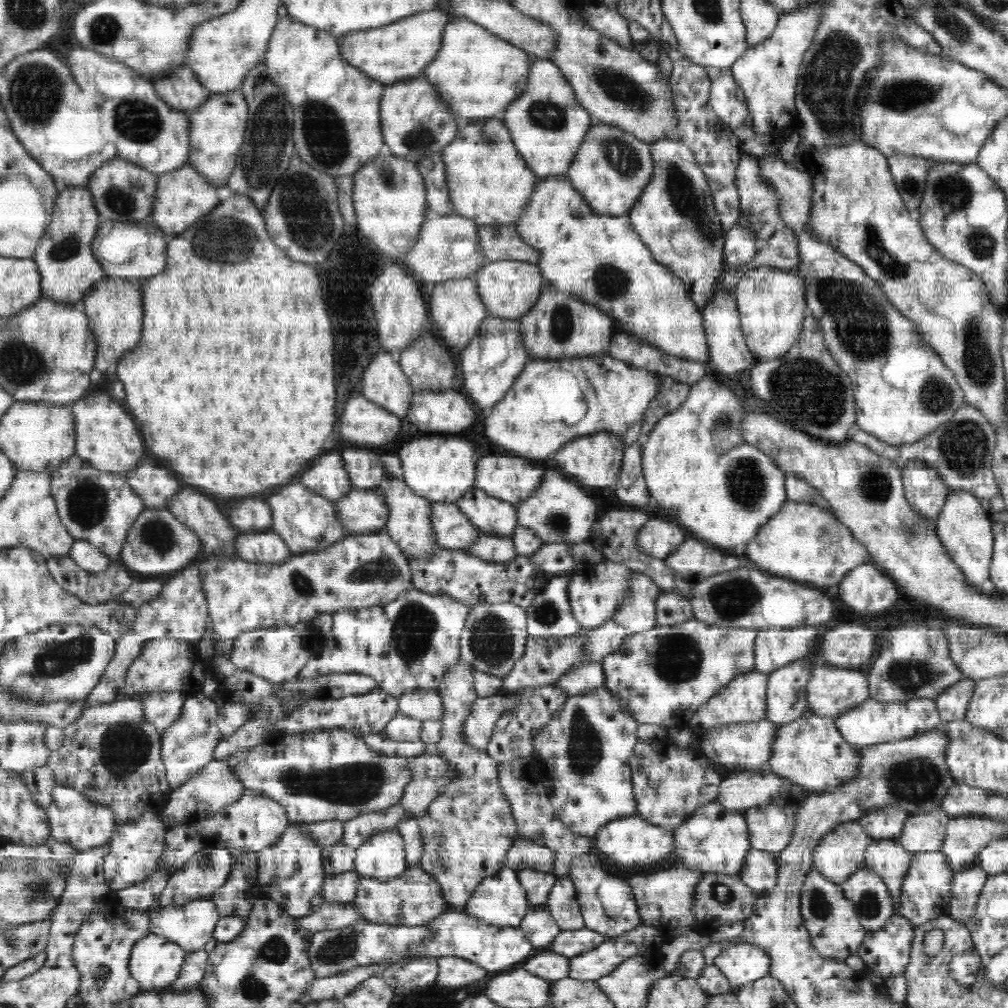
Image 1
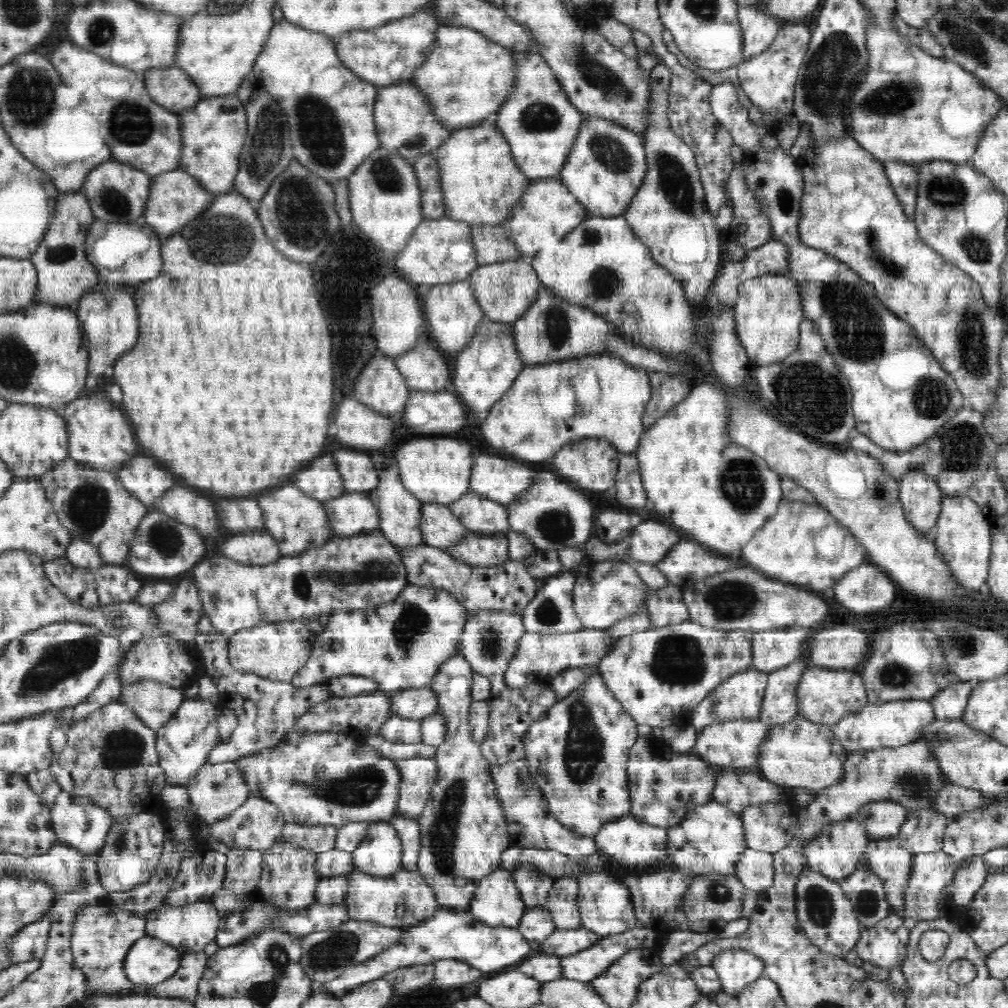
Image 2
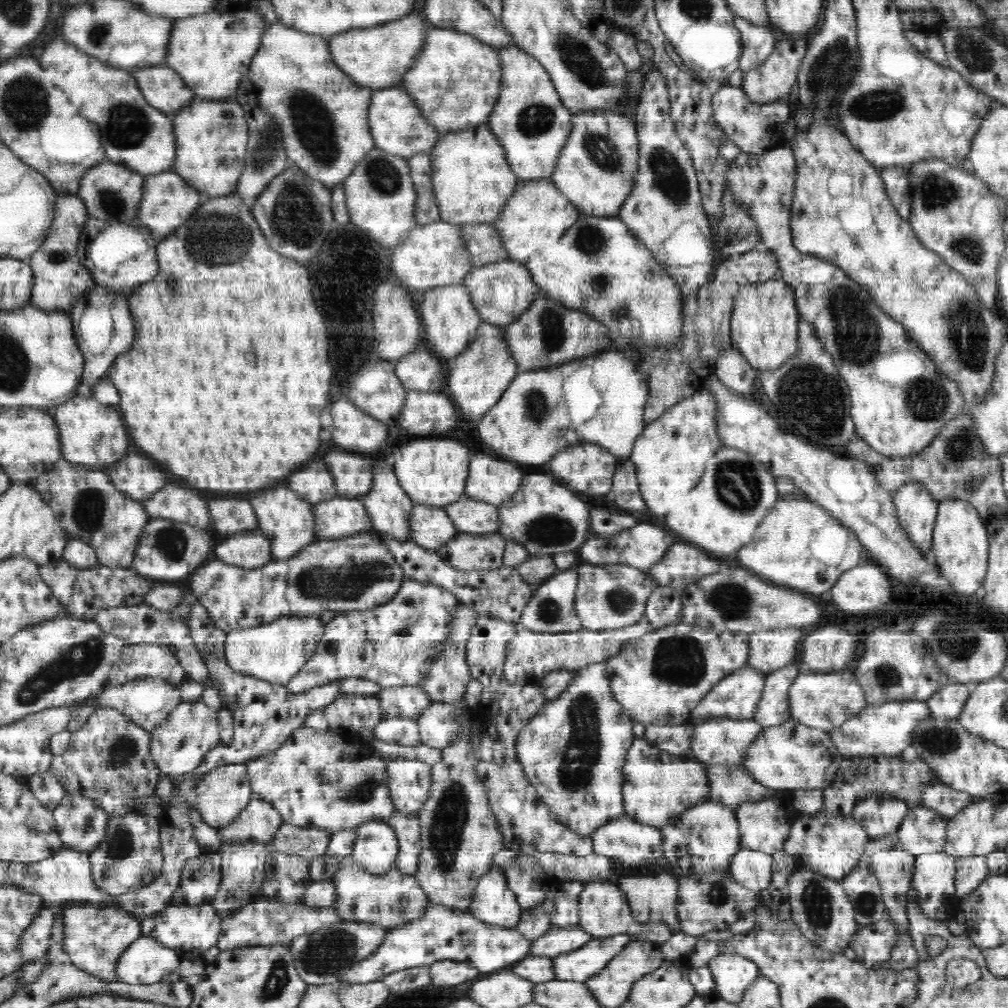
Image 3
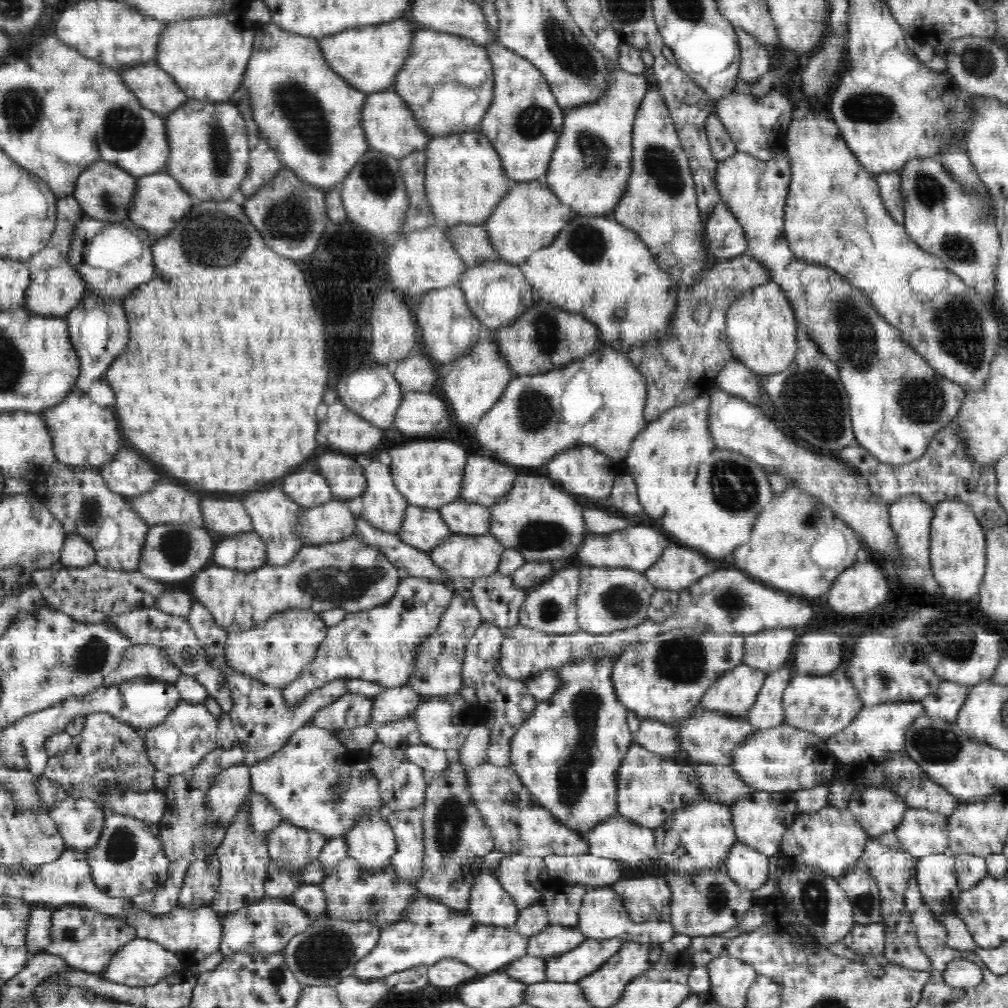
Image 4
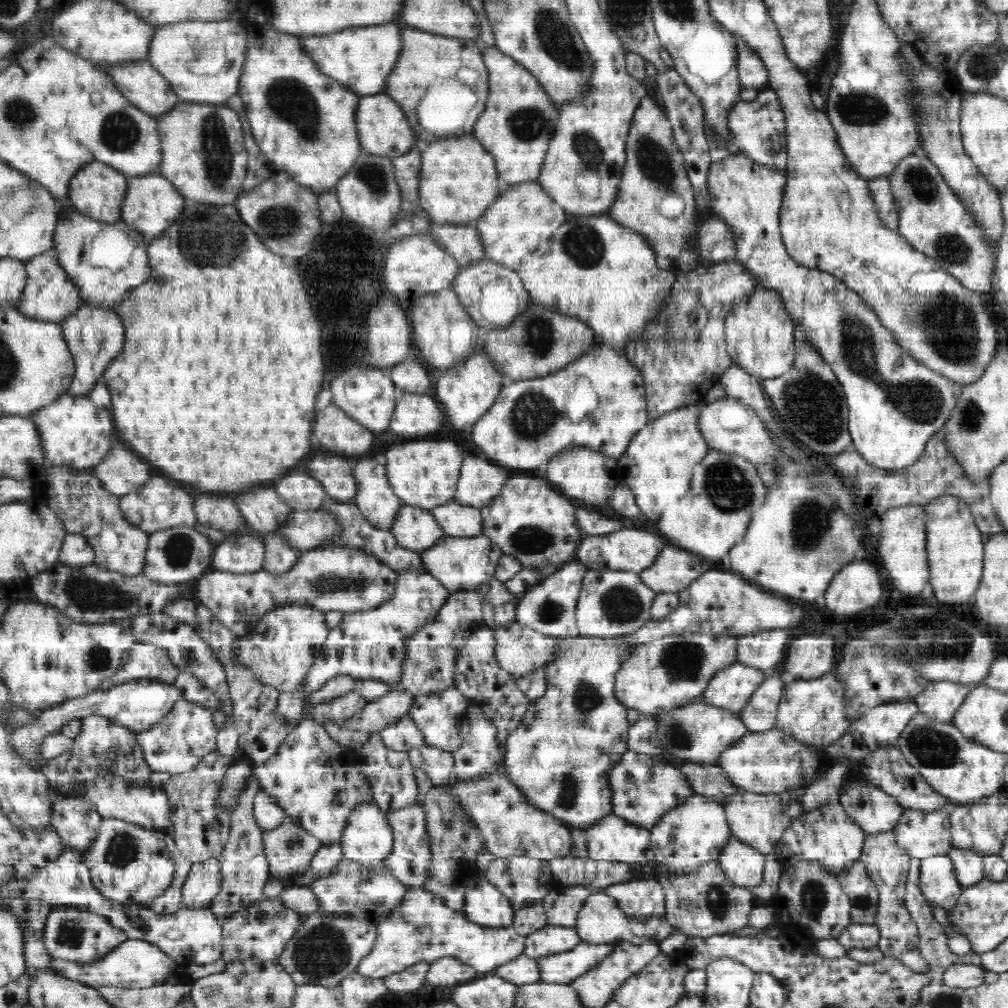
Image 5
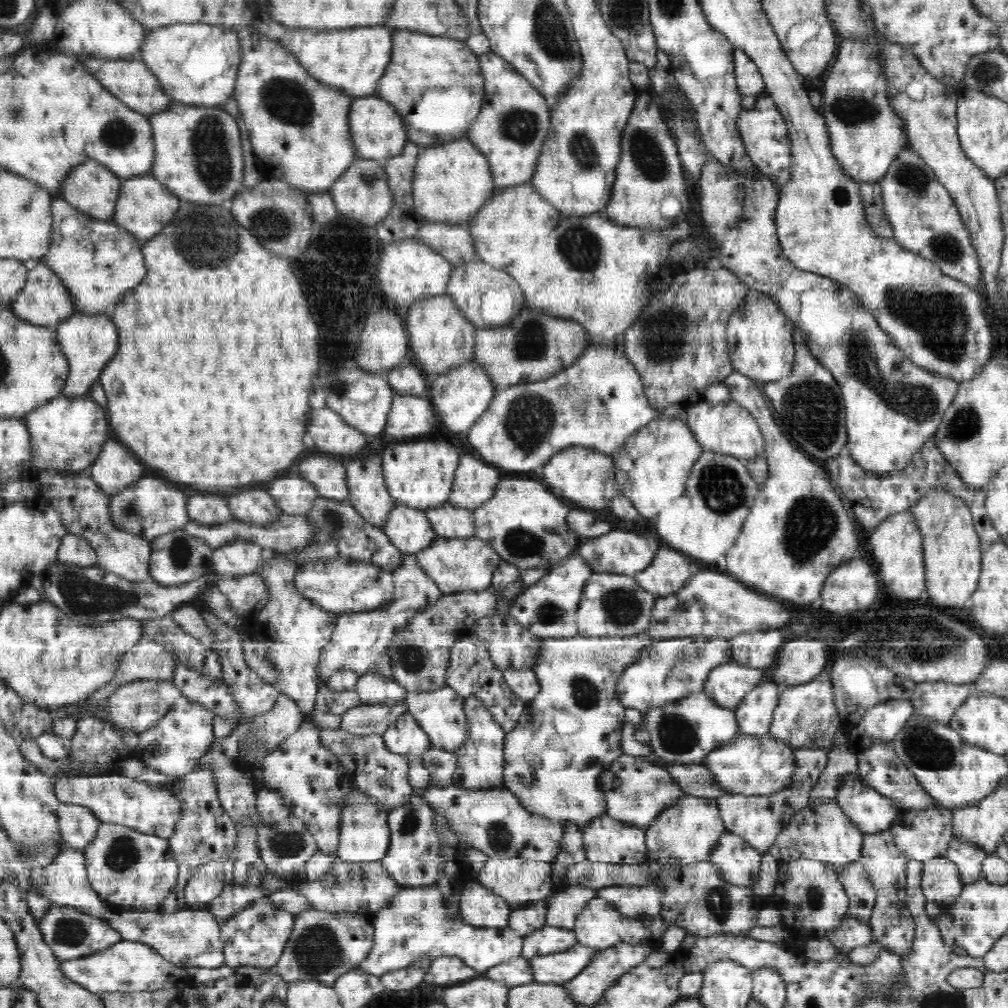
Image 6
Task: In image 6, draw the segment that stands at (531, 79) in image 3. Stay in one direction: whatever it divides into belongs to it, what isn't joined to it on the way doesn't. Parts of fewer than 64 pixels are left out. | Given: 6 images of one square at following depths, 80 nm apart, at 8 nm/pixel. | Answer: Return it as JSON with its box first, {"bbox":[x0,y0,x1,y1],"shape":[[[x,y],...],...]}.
{"bbox":[465,51,550,188],"shape":[[[492,51],[479,56],[485,82],[482,110],[465,138],[486,155],[496,188],[530,182],[536,172],[540,149],[550,132],[547,100],[510,63]]]}

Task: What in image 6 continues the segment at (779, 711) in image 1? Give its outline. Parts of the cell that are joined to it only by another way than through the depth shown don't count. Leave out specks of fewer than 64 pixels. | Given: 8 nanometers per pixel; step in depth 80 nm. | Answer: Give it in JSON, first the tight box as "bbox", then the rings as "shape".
{"bbox":[735,680,779,736],"shape":[[[770,680],[756,685],[735,708],[739,734],[760,736],[767,734],[779,701],[777,684]]]}

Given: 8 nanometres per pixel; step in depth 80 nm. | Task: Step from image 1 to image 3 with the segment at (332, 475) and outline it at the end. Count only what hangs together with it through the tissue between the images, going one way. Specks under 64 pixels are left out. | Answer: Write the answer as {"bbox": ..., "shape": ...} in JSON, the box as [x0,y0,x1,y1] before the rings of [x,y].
{"bbox":[286,462,337,504],"shape":[[[314,462],[306,470],[296,472],[286,484],[310,504],[318,504],[337,496],[334,477],[324,462]]]}

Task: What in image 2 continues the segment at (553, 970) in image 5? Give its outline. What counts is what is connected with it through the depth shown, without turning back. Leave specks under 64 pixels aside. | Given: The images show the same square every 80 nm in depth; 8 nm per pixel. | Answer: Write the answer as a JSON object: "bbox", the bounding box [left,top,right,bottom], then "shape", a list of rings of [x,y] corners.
{"bbox":[561,925,661,982],"shape":[[[639,925],[636,928],[627,930],[620,934],[610,935],[608,937],[601,937],[598,942],[576,954],[561,957],[562,978],[568,980],[575,980],[580,982],[591,982],[600,974],[605,973],[610,968],[610,965],[618,958],[624,956],[626,952],[632,949],[652,948],[660,944],[661,936],[658,932],[650,927]]]}

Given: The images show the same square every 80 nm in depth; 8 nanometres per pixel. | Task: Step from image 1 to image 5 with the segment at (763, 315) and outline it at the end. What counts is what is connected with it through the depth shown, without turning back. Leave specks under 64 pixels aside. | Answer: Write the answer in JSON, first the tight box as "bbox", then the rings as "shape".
{"bbox":[726,286,796,378],"shape":[[[757,286],[726,316],[727,353],[733,364],[760,378],[778,378],[792,368],[796,356],[795,321],[789,317],[780,295],[770,288]]]}

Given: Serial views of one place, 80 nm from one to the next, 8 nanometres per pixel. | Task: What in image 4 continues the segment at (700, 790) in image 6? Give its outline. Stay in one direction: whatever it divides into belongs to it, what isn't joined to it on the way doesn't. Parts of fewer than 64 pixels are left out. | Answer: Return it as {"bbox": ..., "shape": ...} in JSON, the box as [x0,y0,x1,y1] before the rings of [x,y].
{"bbox":[693,763,756,806],"shape":[[[698,763],[693,766],[702,794],[724,805],[732,806],[738,797],[756,791],[736,774],[731,765],[707,765]]]}

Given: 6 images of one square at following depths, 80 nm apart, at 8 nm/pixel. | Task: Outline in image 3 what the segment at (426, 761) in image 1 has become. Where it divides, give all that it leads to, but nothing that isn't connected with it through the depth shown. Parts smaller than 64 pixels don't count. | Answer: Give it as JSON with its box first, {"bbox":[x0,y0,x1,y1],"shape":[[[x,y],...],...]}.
{"bbox":[380,757,431,813],"shape":[[[380,757],[387,768],[387,789],[395,810],[418,813],[429,795],[431,766],[418,759]]]}

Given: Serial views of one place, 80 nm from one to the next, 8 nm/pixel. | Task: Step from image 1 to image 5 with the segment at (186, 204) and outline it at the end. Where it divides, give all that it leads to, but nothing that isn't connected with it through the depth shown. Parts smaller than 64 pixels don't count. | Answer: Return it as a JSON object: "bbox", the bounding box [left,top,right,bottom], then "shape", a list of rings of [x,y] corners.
{"bbox":[120,172,185,242],"shape":[[[157,172],[149,173],[141,177],[130,178],[121,204],[120,218],[129,228],[141,232],[144,240],[150,242],[159,238],[164,230],[174,224],[184,205],[185,197],[174,188],[174,185],[168,179]]]}

